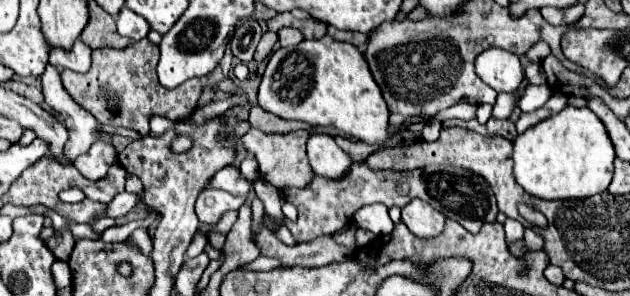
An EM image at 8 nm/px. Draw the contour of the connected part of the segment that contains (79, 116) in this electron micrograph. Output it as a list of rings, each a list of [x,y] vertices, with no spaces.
[[[48,63],[46,71],[40,75],[40,81],[46,103],[62,117],[70,133],[68,145],[64,145],[64,153],[68,153],[68,161],[74,161],[78,155],[86,153],[90,145],[96,141],[98,121],[86,109],[82,109],[64,89],[58,67]]]

